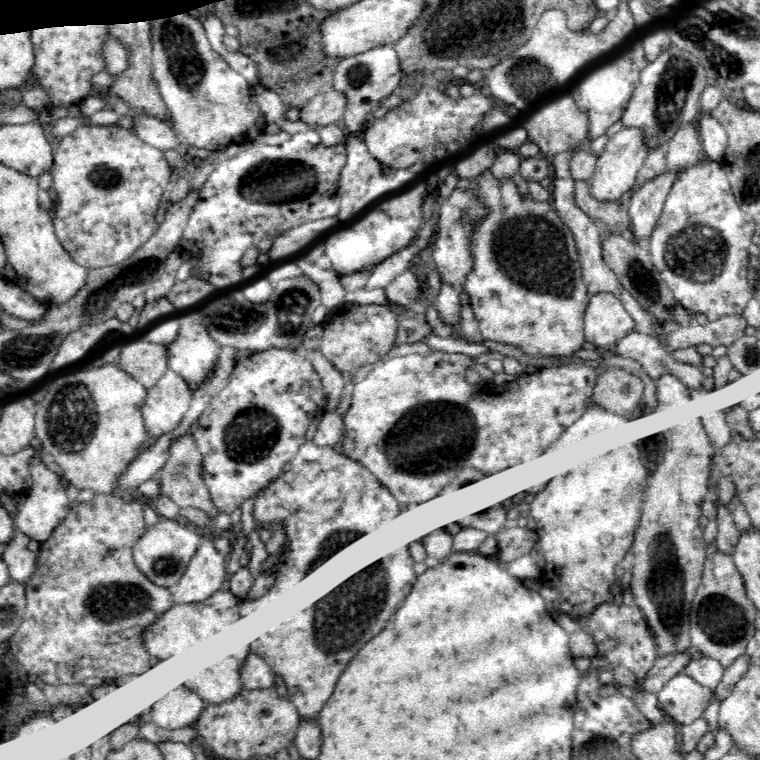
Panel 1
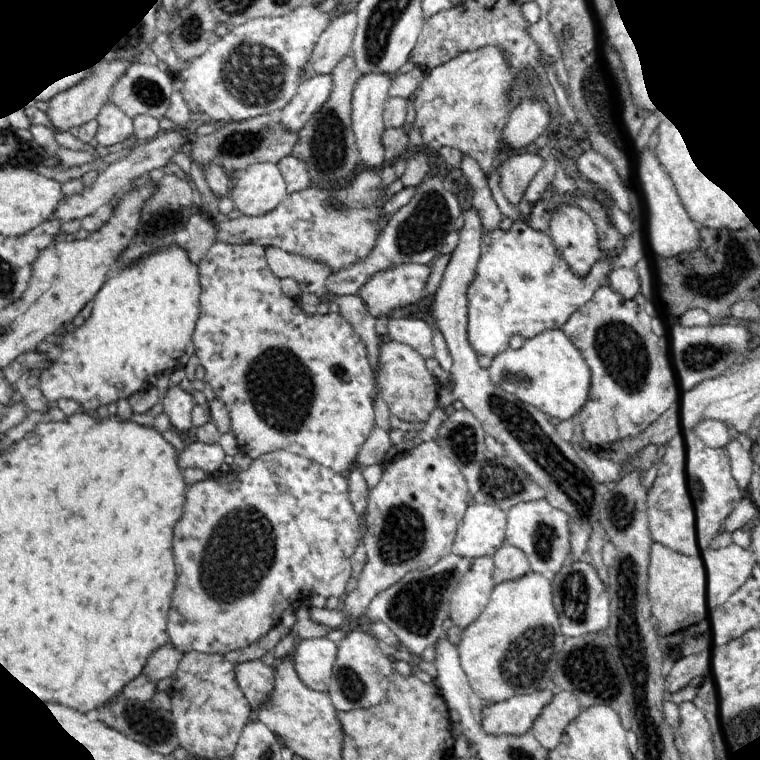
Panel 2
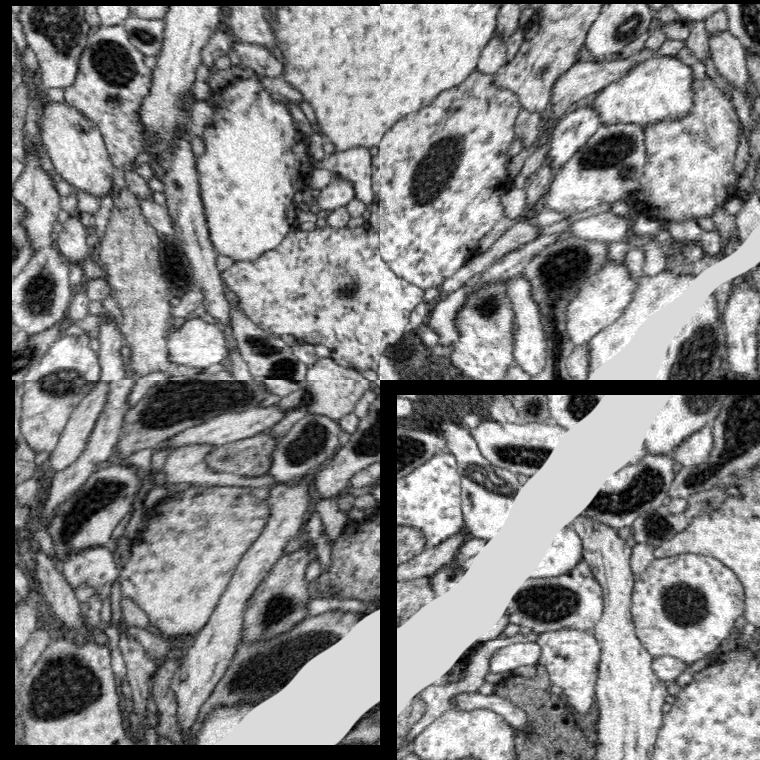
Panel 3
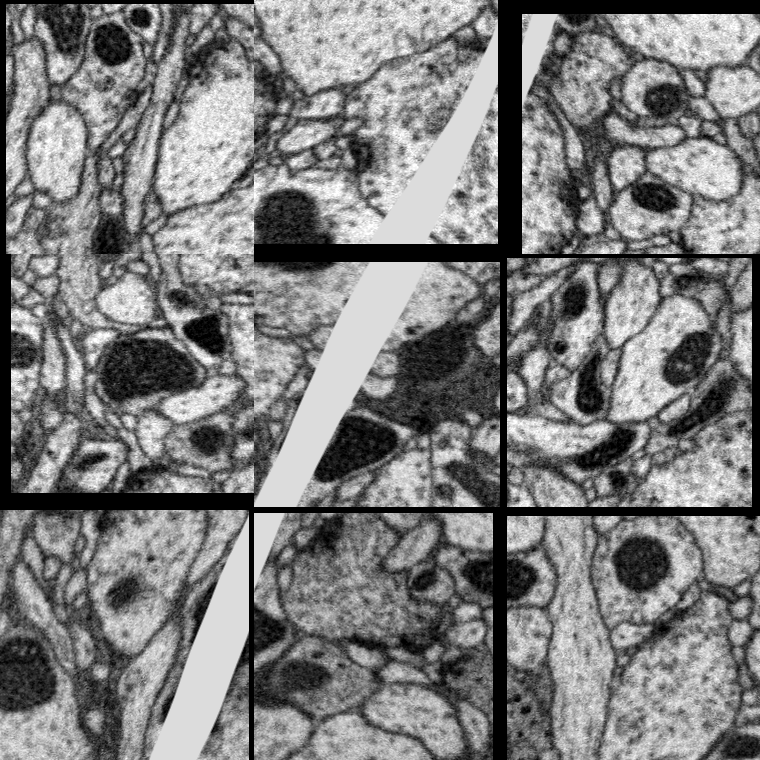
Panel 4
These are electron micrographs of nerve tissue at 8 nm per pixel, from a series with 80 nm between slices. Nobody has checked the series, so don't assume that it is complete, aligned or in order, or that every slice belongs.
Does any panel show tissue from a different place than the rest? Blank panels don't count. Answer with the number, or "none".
none

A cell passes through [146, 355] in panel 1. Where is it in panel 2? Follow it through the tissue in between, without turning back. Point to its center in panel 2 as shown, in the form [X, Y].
[510, 562]

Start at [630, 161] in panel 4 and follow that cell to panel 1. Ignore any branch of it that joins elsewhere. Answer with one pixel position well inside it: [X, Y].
[205, 574]

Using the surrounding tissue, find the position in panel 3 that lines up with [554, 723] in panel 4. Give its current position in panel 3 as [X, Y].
[608, 736]

